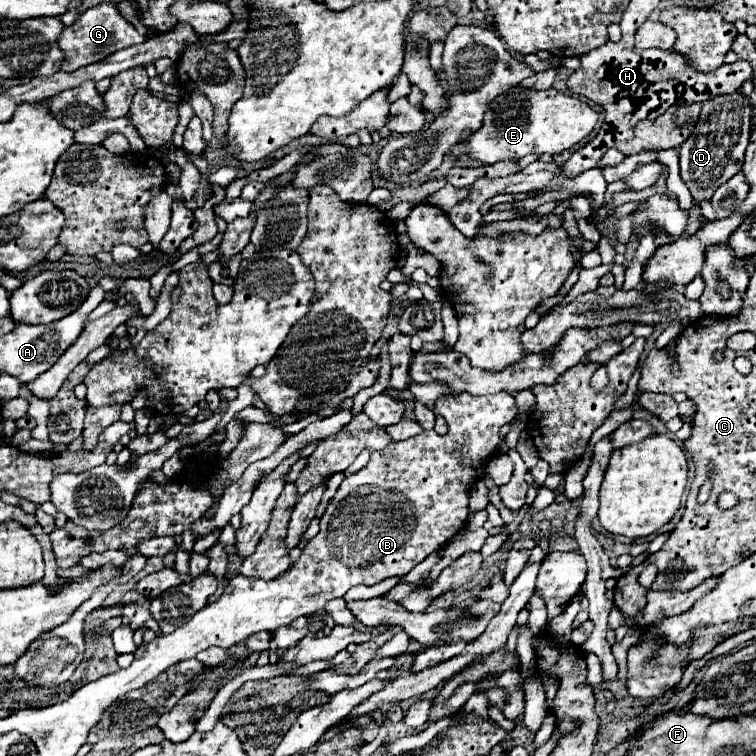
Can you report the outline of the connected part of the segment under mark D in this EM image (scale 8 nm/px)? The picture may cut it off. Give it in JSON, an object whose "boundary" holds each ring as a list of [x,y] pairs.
{"boundary":[[[741,93],[719,95],[703,105],[693,133],[679,149],[681,177],[691,191],[695,205],[699,205],[703,199],[711,199],[719,185],[723,185],[735,173],[739,173],[743,165],[743,153],[749,145],[749,133],[751,133],[751,107],[749,99],[745,99]]]}

